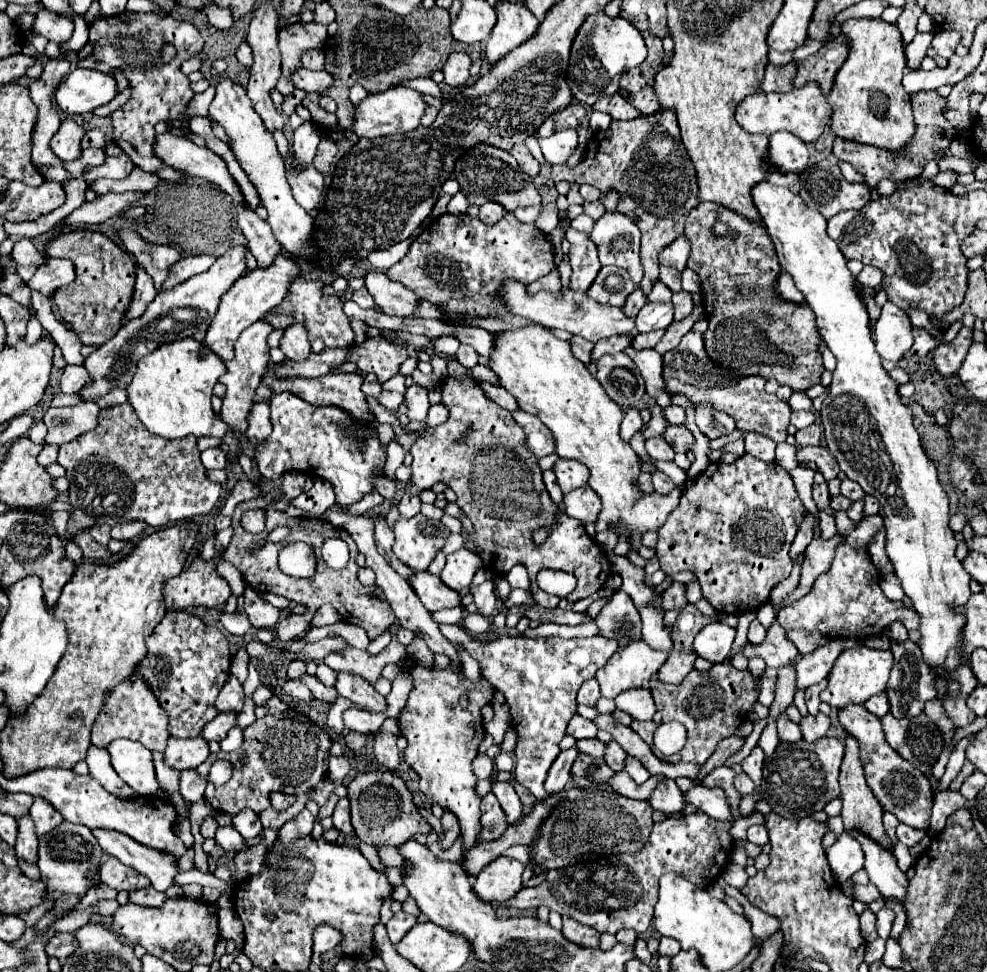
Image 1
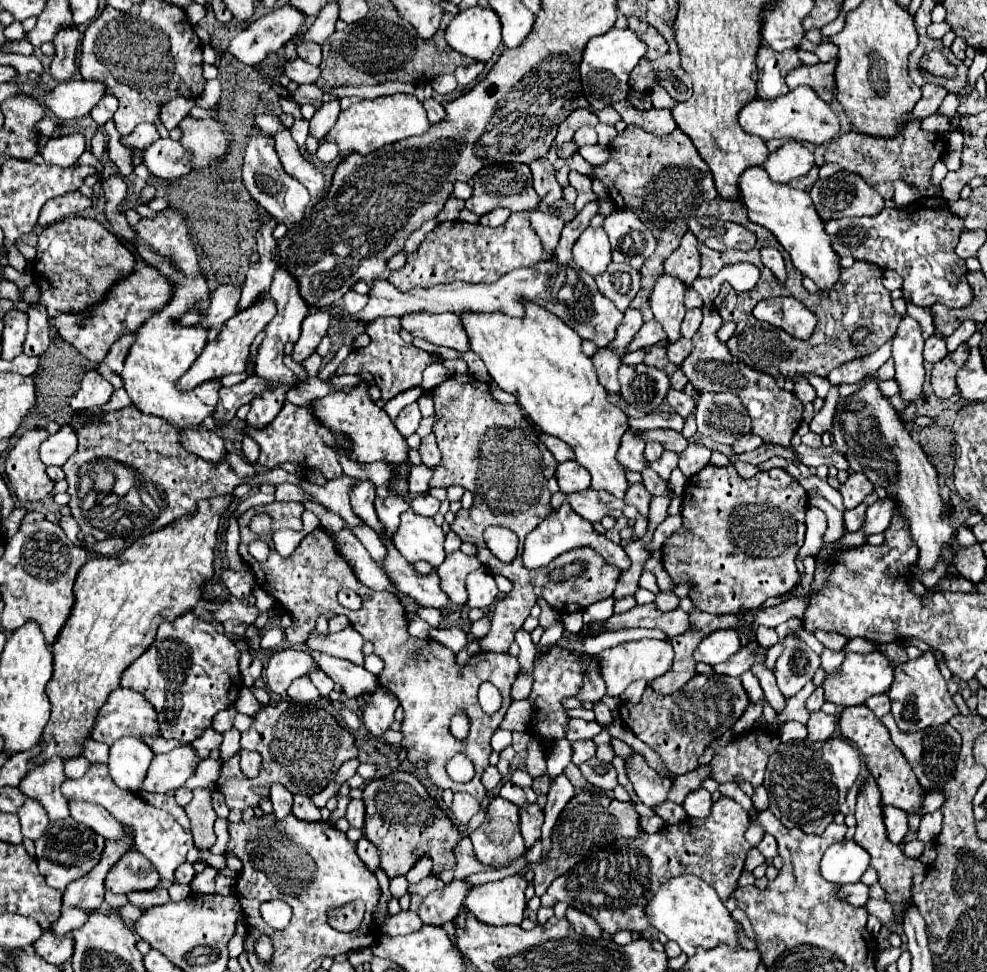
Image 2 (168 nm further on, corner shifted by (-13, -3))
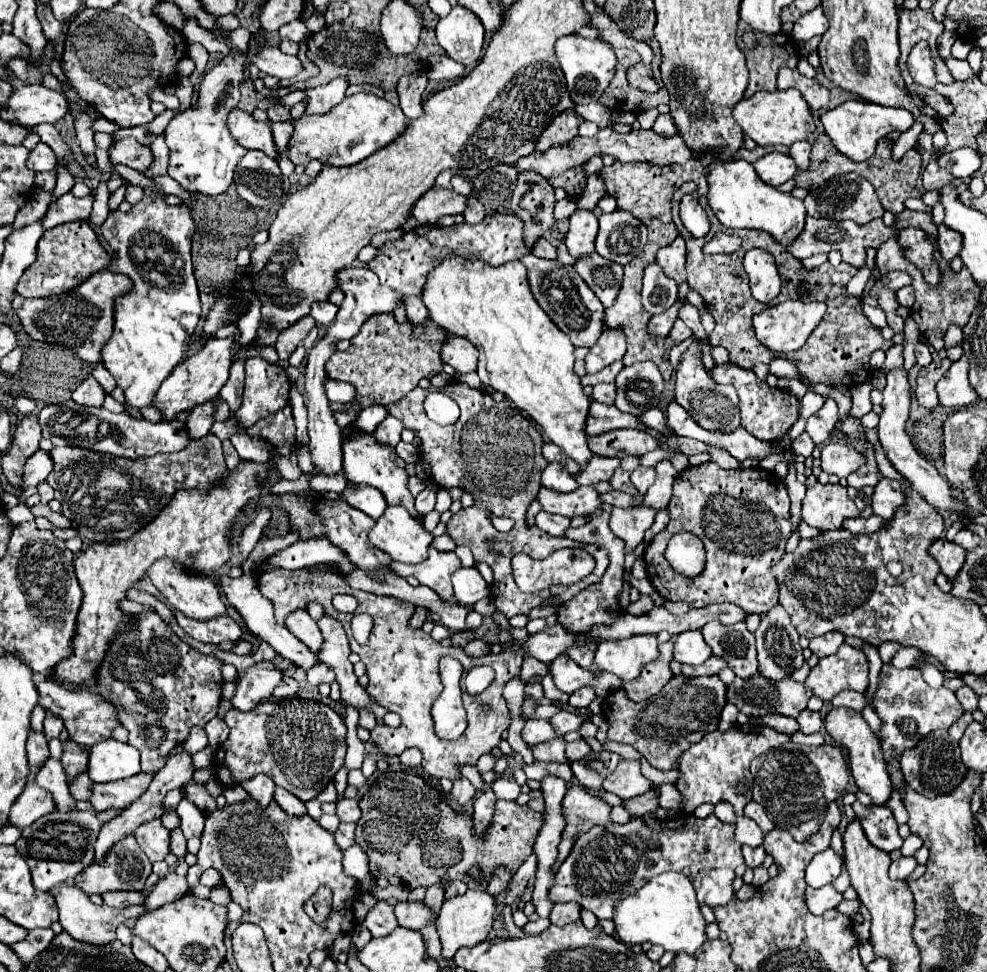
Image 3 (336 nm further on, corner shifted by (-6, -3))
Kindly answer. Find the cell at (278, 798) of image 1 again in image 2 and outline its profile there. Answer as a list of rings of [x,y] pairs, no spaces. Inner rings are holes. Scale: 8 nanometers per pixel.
[[[275,784],[271,786],[269,790],[269,800],[273,804],[273,814],[277,816],[277,820],[283,820],[287,814],[291,814],[291,804],[293,804],[293,794],[281,786],[281,784]]]

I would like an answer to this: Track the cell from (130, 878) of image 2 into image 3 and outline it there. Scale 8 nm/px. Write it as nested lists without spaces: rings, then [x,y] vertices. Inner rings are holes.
[[[126,836],[124,842],[118,842],[118,846],[114,846],[114,850],[110,850],[110,854],[106,854],[104,862],[88,866],[76,878],[76,882],[78,882],[78,888],[84,890],[86,894],[104,894],[104,892],[112,892],[112,890],[144,890],[144,884],[146,884],[146,878],[150,876],[150,872],[152,872],[152,864],[142,854],[134,836]]]

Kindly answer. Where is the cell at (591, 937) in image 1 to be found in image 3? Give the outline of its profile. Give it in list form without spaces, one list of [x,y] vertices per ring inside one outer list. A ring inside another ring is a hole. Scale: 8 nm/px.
[[[566,902],[566,904],[554,904],[552,914],[550,914],[550,922],[556,926],[564,926],[568,922],[576,922],[580,920],[580,906],[574,902]]]

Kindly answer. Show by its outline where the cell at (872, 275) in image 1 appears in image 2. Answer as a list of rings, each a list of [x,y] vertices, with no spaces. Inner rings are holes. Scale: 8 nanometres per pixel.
[[[885,270],[883,272],[883,286],[891,292],[891,290],[899,290],[903,284],[903,278],[895,272],[895,270]]]

